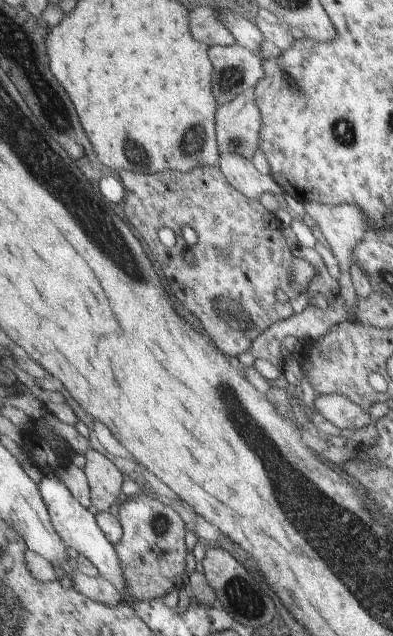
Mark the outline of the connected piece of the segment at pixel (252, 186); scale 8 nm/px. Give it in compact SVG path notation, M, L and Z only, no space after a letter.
M219 153L217 164L228 181L249 199L257 198L262 192L283 195L285 191L270 174L259 174L250 159L235 153Z

